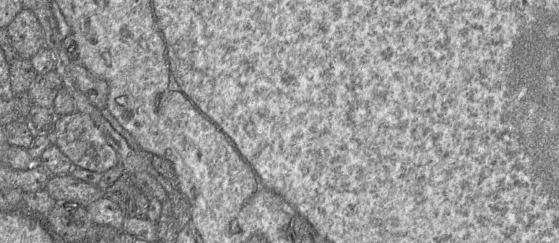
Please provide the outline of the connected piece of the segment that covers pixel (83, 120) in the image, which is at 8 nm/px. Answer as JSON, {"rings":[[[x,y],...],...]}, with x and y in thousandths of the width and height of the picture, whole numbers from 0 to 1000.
{"rings":[[[132,457],[127,469],[100,477],[91,568],[111,630],[129,667],[132,687],[186,712],[213,675],[213,642],[206,613],[191,584],[182,539],[154,469]]]}

